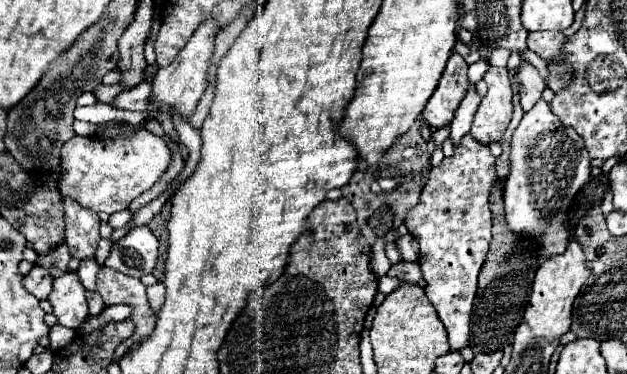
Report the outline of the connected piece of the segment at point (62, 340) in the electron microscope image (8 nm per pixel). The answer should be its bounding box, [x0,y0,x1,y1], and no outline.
[49,325,77,351]

